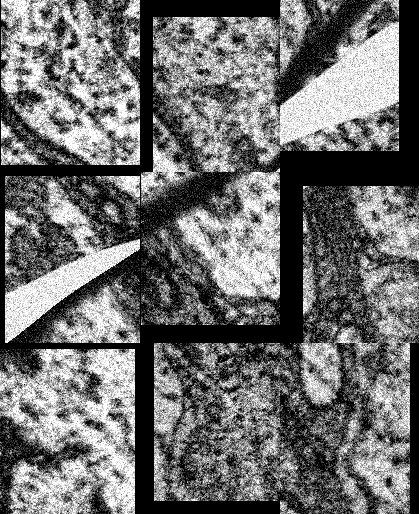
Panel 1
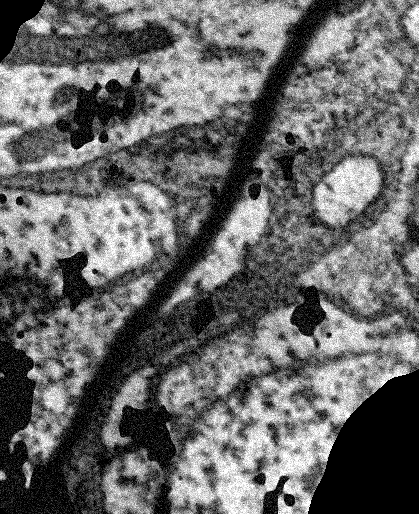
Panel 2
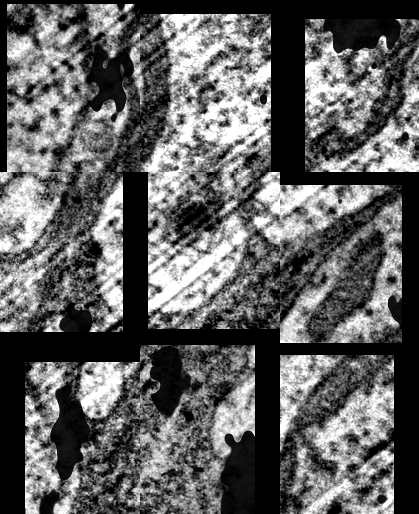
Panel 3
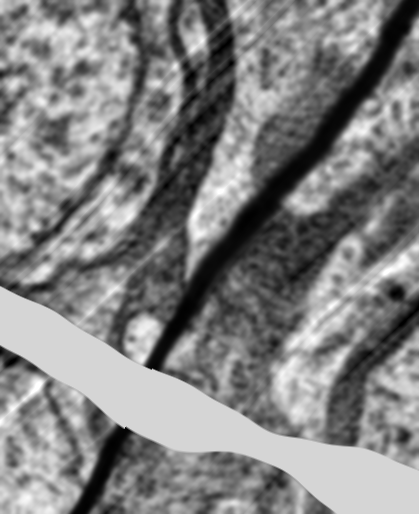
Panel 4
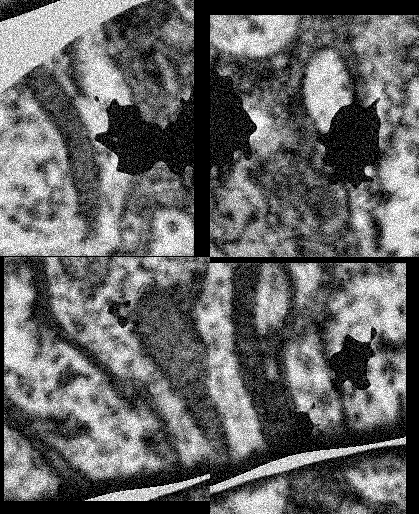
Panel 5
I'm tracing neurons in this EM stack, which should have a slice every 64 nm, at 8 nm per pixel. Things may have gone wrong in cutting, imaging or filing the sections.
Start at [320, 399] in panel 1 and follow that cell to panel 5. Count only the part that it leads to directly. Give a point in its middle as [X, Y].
[328, 89]

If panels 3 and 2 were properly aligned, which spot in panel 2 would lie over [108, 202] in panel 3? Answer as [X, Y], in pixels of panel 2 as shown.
[213, 286]

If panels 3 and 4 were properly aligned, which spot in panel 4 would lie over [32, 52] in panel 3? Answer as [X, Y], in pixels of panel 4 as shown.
[76, 36]

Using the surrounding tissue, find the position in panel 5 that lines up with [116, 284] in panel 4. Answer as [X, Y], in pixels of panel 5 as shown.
[360, 22]

